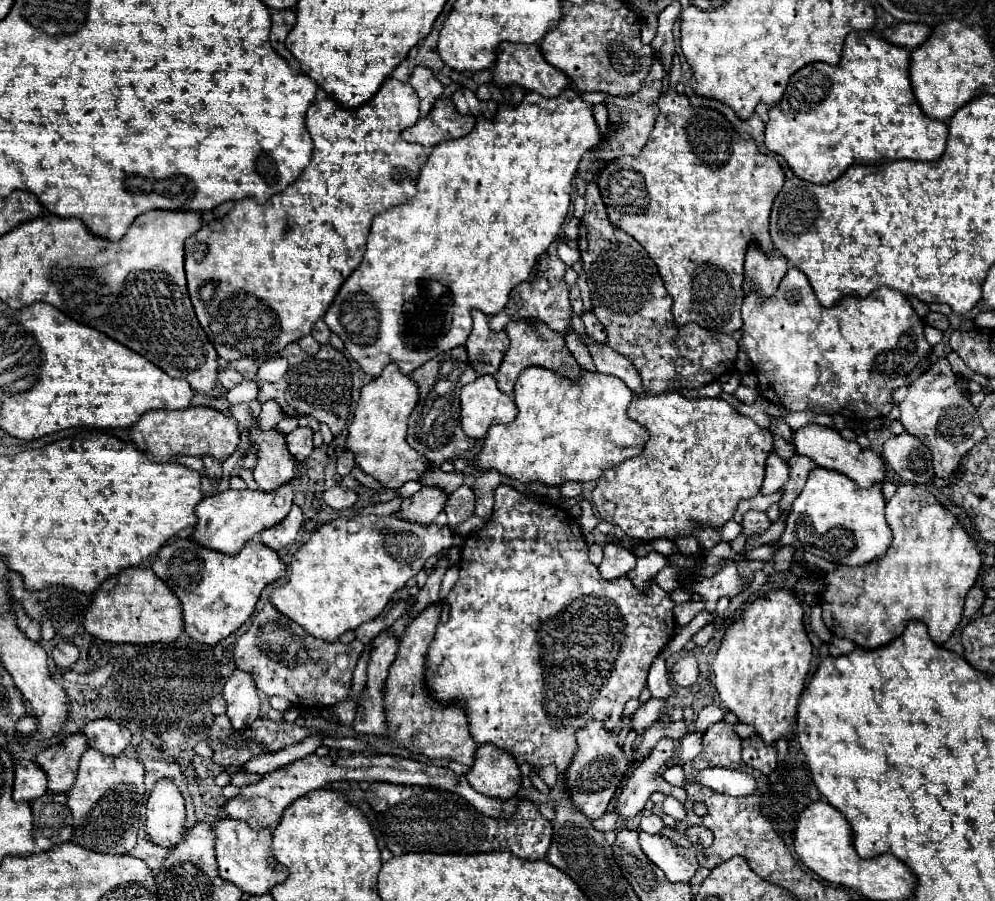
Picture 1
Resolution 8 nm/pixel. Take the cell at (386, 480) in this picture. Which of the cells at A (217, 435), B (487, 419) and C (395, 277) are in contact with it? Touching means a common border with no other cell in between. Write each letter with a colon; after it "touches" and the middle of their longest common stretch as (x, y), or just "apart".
A: apart
B: apart
C: touches (395, 365)

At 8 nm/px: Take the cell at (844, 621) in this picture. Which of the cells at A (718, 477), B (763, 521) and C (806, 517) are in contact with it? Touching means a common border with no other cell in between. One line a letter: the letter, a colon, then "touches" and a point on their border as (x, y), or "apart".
A: apart
B: apart
C: touches (886, 549)

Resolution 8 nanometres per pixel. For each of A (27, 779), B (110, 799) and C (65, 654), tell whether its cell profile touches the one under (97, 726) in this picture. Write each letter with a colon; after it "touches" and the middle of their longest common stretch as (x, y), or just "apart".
A: apart
B: touches (107, 754)
C: apart

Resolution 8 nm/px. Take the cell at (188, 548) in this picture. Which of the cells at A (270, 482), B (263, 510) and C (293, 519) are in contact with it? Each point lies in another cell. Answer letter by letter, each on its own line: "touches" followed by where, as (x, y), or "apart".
A: apart
B: touches (219, 550)
C: touches (266, 545)

